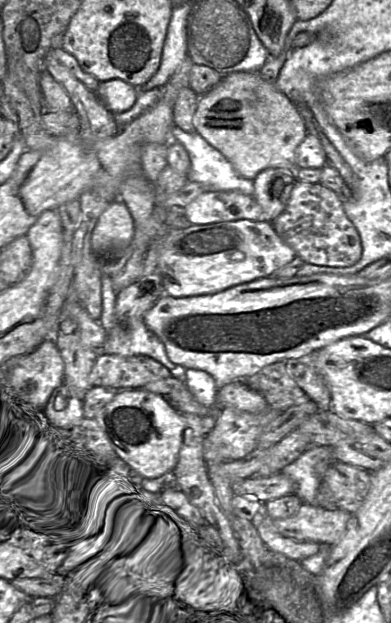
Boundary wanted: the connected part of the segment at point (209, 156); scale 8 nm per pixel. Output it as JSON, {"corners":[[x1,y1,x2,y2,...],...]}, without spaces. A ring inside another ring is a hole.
{"corners":[[174,125,172,141,181,143,190,158,187,183,196,182,211,191,237,191,254,195,254,180,240,176,232,164,199,133,185,132]]}

